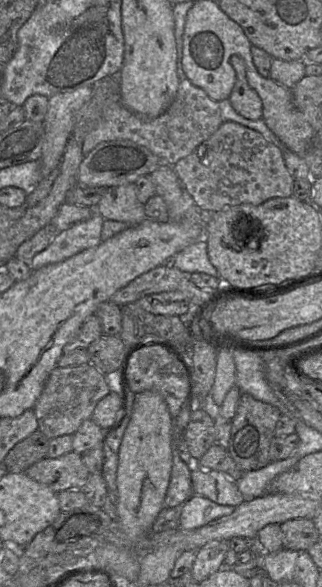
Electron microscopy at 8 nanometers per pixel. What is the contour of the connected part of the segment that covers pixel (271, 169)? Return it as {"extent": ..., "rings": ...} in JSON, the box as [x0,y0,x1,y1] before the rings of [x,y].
{"extent":[172,121,294,214],"rings":[[[224,121],[207,140],[172,167],[196,205],[206,214],[240,204],[260,205],[275,197],[290,197],[293,193],[294,178],[286,167],[283,152],[261,133],[232,121]]]}

